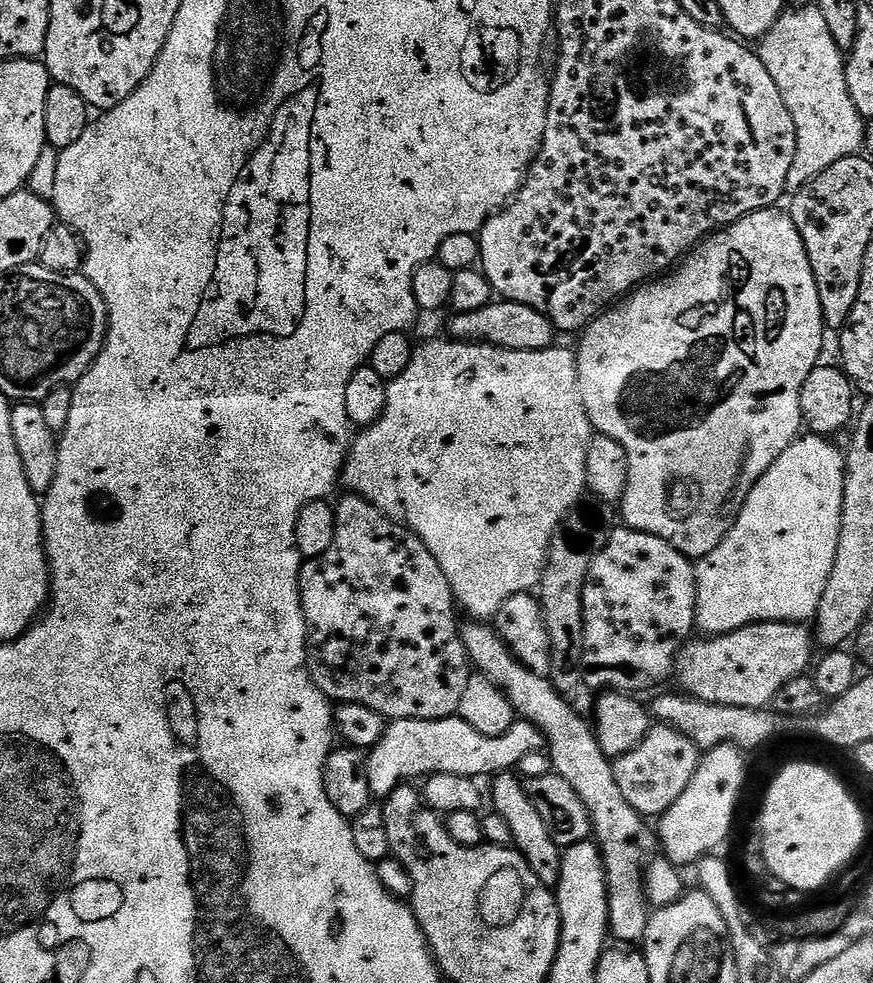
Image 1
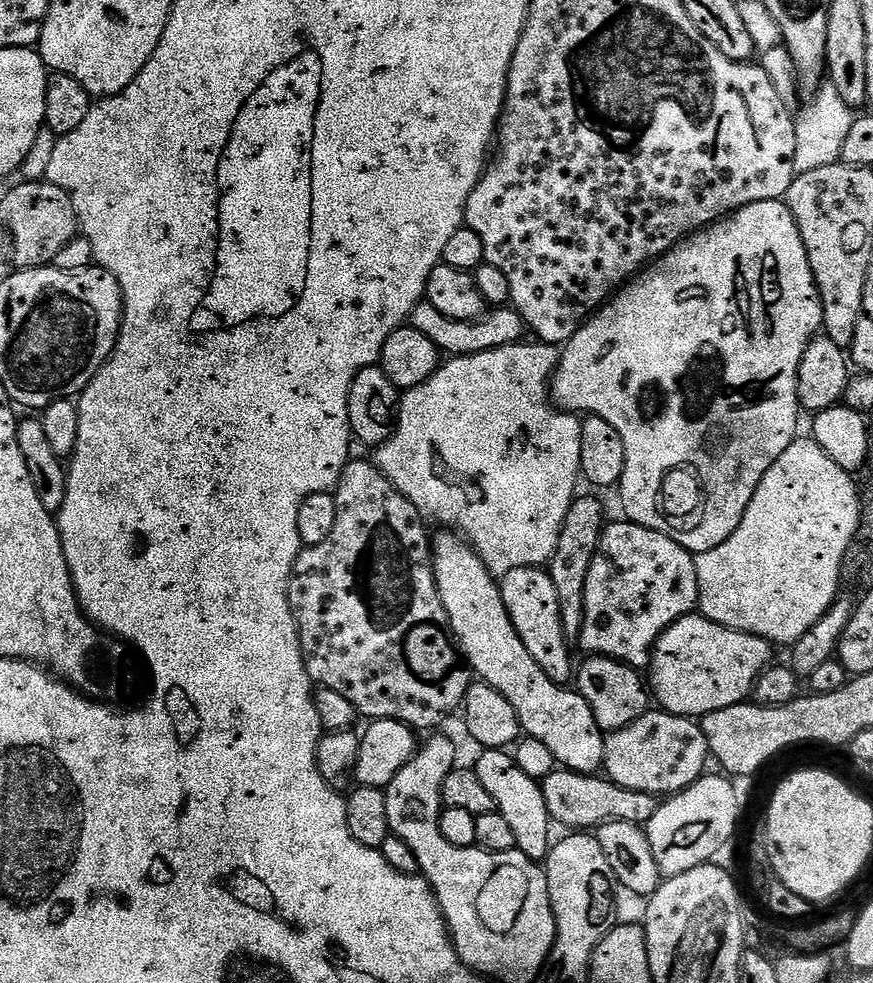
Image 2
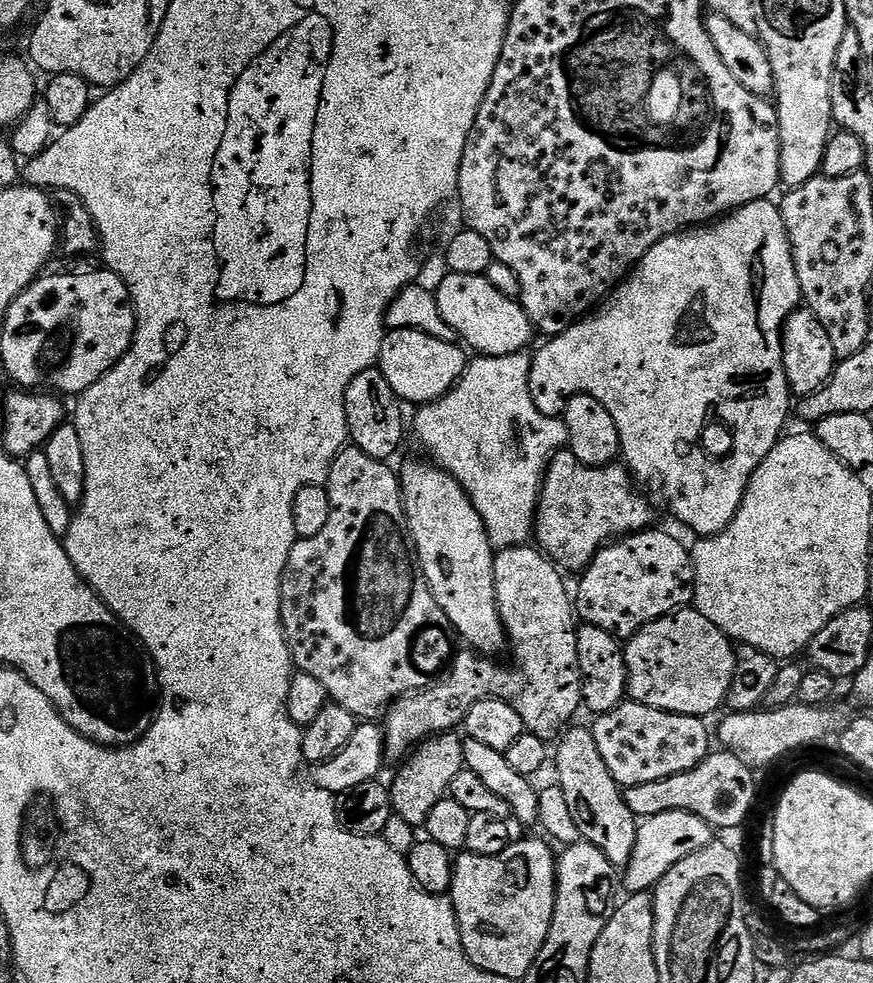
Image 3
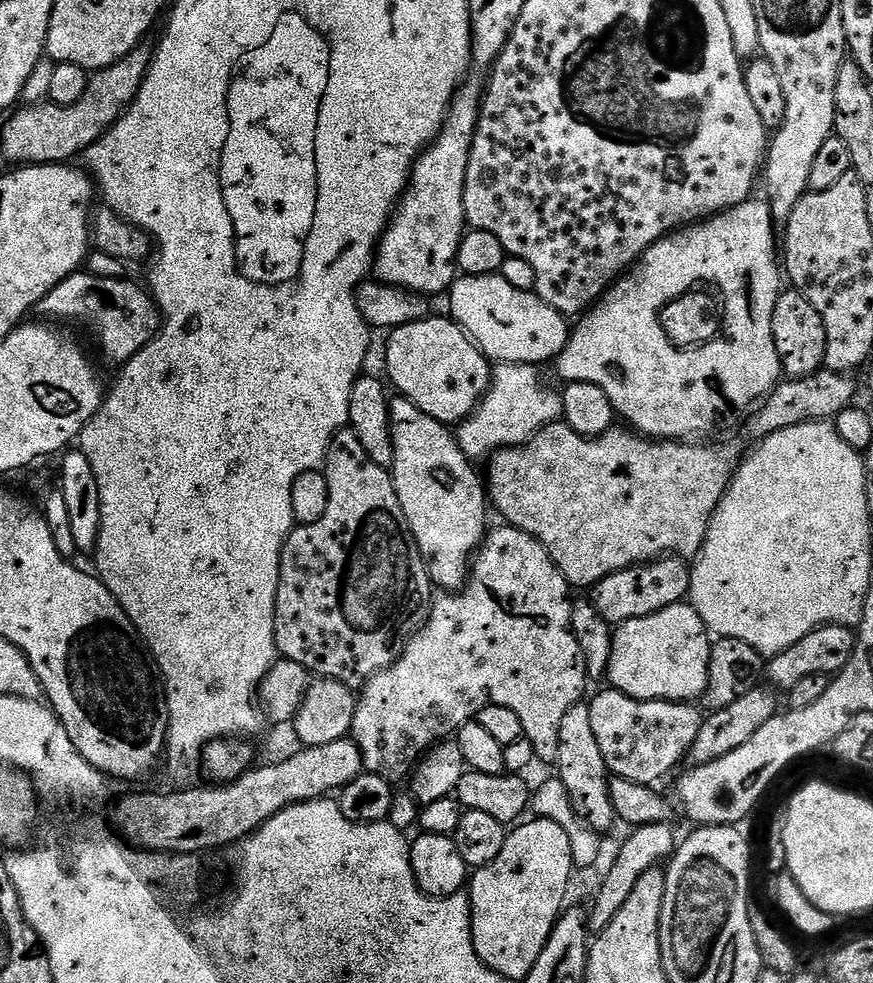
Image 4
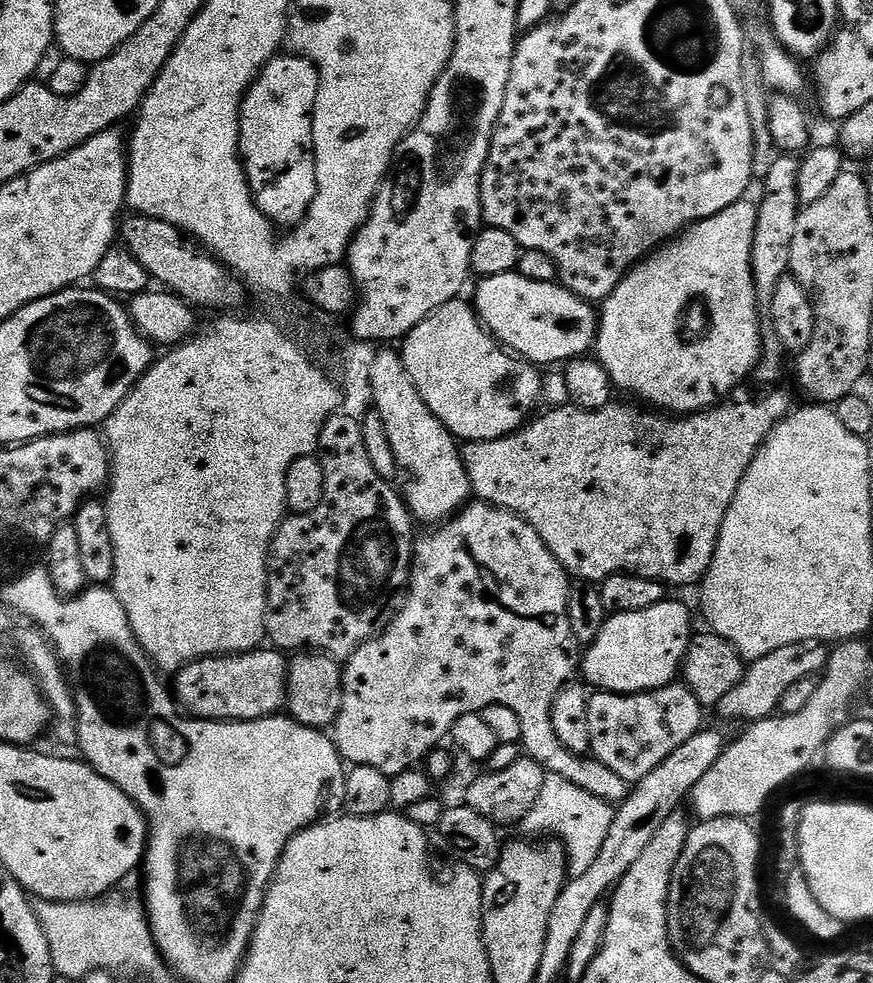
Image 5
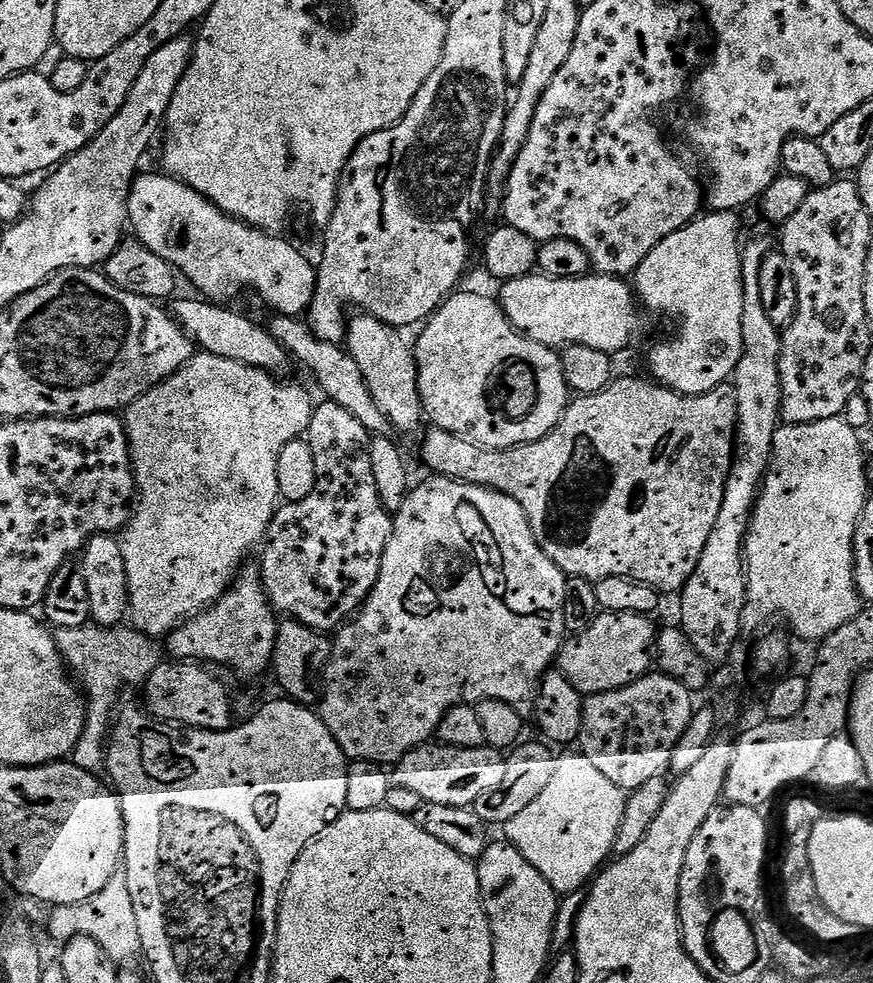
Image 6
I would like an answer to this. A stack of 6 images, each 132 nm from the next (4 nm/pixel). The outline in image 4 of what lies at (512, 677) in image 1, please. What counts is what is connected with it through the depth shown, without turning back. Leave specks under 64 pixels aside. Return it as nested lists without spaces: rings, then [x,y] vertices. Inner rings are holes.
[[[397,395],[389,403],[388,409],[390,410],[390,426],[392,427],[392,441],[394,442],[394,462],[390,471],[392,473],[392,481],[394,482],[394,490],[398,494],[398,502],[402,502],[402,514],[406,514],[406,522],[414,534],[418,550],[424,555],[424,565],[428,568],[428,576],[432,580],[433,585],[440,590],[463,589],[470,575],[470,561],[473,559],[474,553],[479,549],[480,545],[484,543],[486,529],[489,527],[488,512],[490,513],[490,501],[486,495],[485,481],[482,479],[481,473],[479,476],[472,469],[472,466],[474,466],[473,461],[460,449],[457,433],[449,425],[430,418],[430,414],[418,410],[418,406],[414,406],[414,402],[410,402],[402,395]]]

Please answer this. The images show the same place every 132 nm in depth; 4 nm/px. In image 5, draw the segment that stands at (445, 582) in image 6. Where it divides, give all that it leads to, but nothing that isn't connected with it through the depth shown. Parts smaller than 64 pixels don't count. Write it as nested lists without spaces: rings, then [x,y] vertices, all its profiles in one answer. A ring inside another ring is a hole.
[[[472,502],[460,509],[451,520],[433,527],[424,537],[415,541],[412,549],[412,575],[408,581],[406,595],[399,605],[398,611],[393,615],[388,627],[378,636],[367,640],[350,659],[343,665],[344,689],[342,690],[342,710],[338,714],[334,725],[334,743],[341,757],[349,765],[374,766],[374,770],[382,770],[382,774],[394,777],[403,772],[411,772],[417,766],[423,765],[428,756],[435,752],[451,737],[454,722],[466,714],[475,712],[484,713],[486,706],[510,706],[514,714],[518,714],[518,722],[522,722],[521,741],[526,745],[527,755],[532,757],[544,767],[545,773],[566,778],[566,782],[574,782],[574,786],[582,786],[586,794],[594,794],[594,798],[602,798],[606,803],[619,806],[628,797],[630,786],[610,766],[602,766],[594,758],[581,758],[575,756],[570,750],[558,742],[558,734],[554,734],[552,721],[552,707],[554,698],[566,685],[573,683],[578,672],[578,645],[574,634],[570,630],[568,617],[568,589],[570,577],[564,567],[554,558],[554,554],[538,538],[538,534],[520,516],[508,512],[504,508],[495,508],[492,504]]]

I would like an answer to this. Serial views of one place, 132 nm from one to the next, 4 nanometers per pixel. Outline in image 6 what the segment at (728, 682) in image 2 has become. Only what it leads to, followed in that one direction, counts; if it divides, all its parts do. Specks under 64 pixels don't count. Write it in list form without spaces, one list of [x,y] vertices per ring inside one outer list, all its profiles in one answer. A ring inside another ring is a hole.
[[[601,611],[596,621],[585,632],[577,632],[565,643],[558,657],[559,671],[570,678],[570,682],[577,690],[583,692],[585,697],[593,696],[599,692],[618,690],[638,678],[648,675],[654,664],[654,649],[658,635],[657,625],[651,624],[648,616],[639,616],[633,612],[606,612]]]

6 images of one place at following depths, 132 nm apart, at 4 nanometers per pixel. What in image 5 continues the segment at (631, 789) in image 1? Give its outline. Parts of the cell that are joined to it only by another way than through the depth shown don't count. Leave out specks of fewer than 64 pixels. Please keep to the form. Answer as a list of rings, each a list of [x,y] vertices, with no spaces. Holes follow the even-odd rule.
[[[680,682],[667,684],[653,692],[601,692],[593,691],[588,698],[588,709],[590,710],[590,752],[602,766],[610,766],[618,778],[622,778],[629,786],[636,784],[650,770],[655,770],[659,764],[666,762],[682,742],[690,742],[694,734],[701,731],[705,723],[705,709],[700,707],[698,698],[687,686]]]

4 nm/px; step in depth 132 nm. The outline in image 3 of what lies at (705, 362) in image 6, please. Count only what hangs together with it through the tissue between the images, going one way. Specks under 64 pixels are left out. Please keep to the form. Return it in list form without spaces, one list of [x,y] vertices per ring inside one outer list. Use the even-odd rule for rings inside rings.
[[[771,199],[750,202],[707,226],[689,228],[662,238],[612,289],[595,311],[571,324],[562,334],[545,339],[545,344],[531,357],[530,398],[538,410],[546,416],[560,418],[563,417],[564,407],[571,396],[590,394],[590,398],[598,398],[598,402],[602,402],[602,406],[610,410],[614,426],[618,426],[620,455],[635,483],[640,486],[645,484],[649,488],[647,491],[653,497],[656,495],[672,511],[672,516],[678,523],[697,532],[695,535],[700,538],[717,536],[730,526],[734,514],[738,514],[738,506],[742,506],[742,498],[754,470],[758,470],[766,454],[770,454],[770,450],[774,450],[776,443],[782,439],[784,423],[788,420],[788,407],[794,404],[794,397],[788,390],[786,366],[782,362],[782,333],[784,319],[794,309],[801,307],[802,297],[786,226],[780,217],[779,207],[772,203]]]

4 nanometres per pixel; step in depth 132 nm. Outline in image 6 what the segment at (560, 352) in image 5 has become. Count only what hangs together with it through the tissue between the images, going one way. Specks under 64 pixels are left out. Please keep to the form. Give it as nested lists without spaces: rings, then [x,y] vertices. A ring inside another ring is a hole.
[[[533,274],[503,285],[504,312],[513,326],[534,342],[553,350],[581,344],[590,350],[617,354],[632,344],[640,332],[641,305],[627,279],[618,276],[589,274],[571,280],[554,280],[551,276]]]

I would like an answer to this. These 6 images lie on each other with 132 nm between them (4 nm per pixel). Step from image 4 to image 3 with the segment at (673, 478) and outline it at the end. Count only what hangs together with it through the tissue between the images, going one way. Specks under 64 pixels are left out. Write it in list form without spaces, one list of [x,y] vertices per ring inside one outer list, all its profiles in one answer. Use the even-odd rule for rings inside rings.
[[[561,450],[548,462],[544,474],[543,488],[540,490],[539,504],[536,507],[534,540],[541,552],[565,573],[583,573],[590,562],[598,555],[605,544],[615,541],[630,532],[643,532],[652,520],[652,508],[648,505],[647,495],[639,496],[634,477],[627,467],[619,463],[607,468],[586,466],[574,458],[574,454]]]

